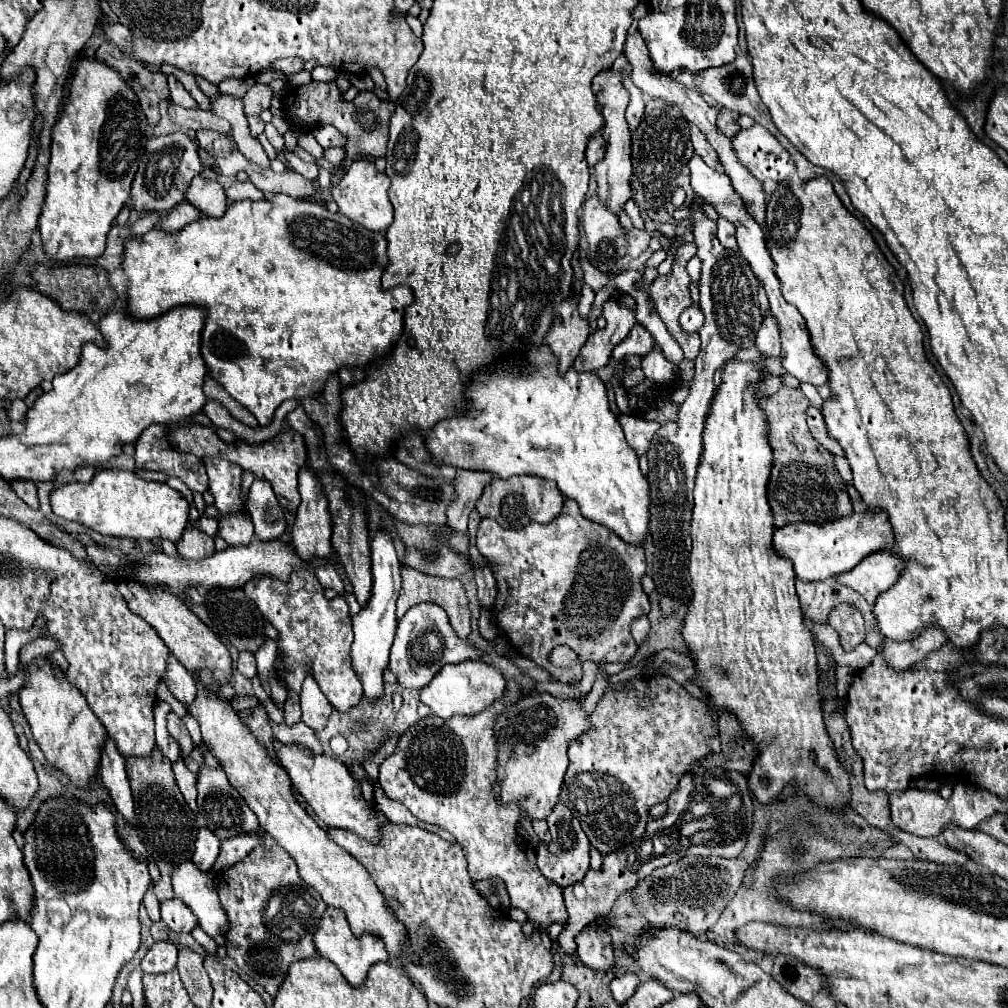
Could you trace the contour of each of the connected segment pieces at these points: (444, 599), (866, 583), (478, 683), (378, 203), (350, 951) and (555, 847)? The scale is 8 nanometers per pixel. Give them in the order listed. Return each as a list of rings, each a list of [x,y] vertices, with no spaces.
[[[402,567],[402,589],[400,589],[400,597],[396,601],[396,617],[400,619],[412,605],[418,605],[418,603],[424,603],[424,601],[432,601],[432,603],[440,605],[448,613],[450,625],[454,627],[454,631],[456,631],[456,635],[460,639],[466,639],[470,635],[470,631],[472,631],[472,627],[470,627],[472,613],[468,609],[468,597],[466,597],[464,585],[458,579],[430,577],[430,575],[418,573],[418,571],[410,569],[410,567]]]
[[[878,551],[858,563],[852,571],[840,573],[836,579],[842,581],[842,585],[858,591],[868,601],[868,605],[874,605],[878,593],[890,589],[904,567],[906,561],[894,551]]]
[[[460,661],[460,663],[446,663],[434,679],[420,689],[420,701],[426,703],[432,713],[438,717],[450,717],[450,715],[474,715],[486,709],[486,705],[494,703],[504,693],[506,679],[504,675],[486,661]]]
[[[358,159],[358,161],[354,161],[338,185],[332,185],[328,169],[319,167],[318,185],[334,197],[334,201],[338,203],[340,211],[346,213],[346,217],[358,221],[358,223],[364,225],[366,229],[374,229],[374,231],[386,231],[386,229],[388,229],[388,225],[390,225],[392,217],[394,217],[394,215],[392,215],[394,209],[392,209],[390,199],[388,199],[390,179],[388,179],[386,173],[380,173],[380,171],[374,167],[372,161],[368,161],[368,159]]]
[[[328,907],[320,925],[318,925],[318,931],[316,931],[316,937],[314,937],[314,943],[316,943],[316,949],[322,957],[326,957],[328,961],[332,961],[340,971],[342,975],[348,979],[350,985],[360,985],[368,973],[368,969],[378,963],[378,961],[388,961],[388,951],[382,943],[380,937],[376,935],[370,935],[370,933],[364,933],[360,939],[354,937],[348,921],[346,921],[346,915],[344,911],[336,909],[336,907]]]
[[[558,803],[554,807],[554,811],[546,817],[546,821],[548,821],[548,827],[550,827],[552,841],[546,843],[546,845],[544,843],[538,845],[538,865],[540,865],[540,871],[548,879],[554,879],[560,887],[566,887],[566,885],[582,879],[586,875],[586,871],[590,869],[590,857],[588,857],[590,841],[588,841],[586,833],[582,831],[580,821],[562,803]]]

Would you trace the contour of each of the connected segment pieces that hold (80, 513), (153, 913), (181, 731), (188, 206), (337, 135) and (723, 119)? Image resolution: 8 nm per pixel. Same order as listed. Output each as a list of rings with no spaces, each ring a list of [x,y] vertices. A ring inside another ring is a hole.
[[[102,469],[96,471],[90,483],[68,483],[52,493],[52,511],[68,521],[82,523],[102,535],[128,539],[170,539],[178,541],[188,525],[190,505],[176,489],[166,483],[144,481],[132,471]]]
[[[152,887],[148,889],[148,893],[144,895],[144,907],[146,907],[146,913],[152,921],[160,921],[160,903],[152,891]]]
[[[170,711],[168,713],[168,733],[180,743],[180,747],[182,747],[182,755],[186,757],[192,749],[194,749],[194,743],[192,743],[192,739],[190,739],[190,735],[188,735],[188,729],[186,729],[186,725],[182,723],[182,719],[174,713],[174,711]]]
[[[184,201],[184,203],[172,207],[170,211],[166,211],[166,215],[156,223],[156,227],[162,229],[162,231],[166,231],[166,233],[176,233],[176,231],[180,231],[182,227],[186,227],[188,223],[198,221],[198,219],[202,219],[202,217],[204,217],[204,215],[202,215],[202,211],[200,211],[198,207],[194,207],[192,203]]]
[[[322,125],[322,127],[314,129],[312,135],[314,135],[314,139],[316,139],[324,149],[326,149],[326,147],[342,147],[342,145],[348,141],[338,129],[334,129],[334,127],[330,127],[330,125]]]
[[[720,109],[720,111],[718,111],[718,117],[716,117],[718,129],[720,129],[720,131],[722,131],[726,137],[734,137],[734,135],[740,131],[738,117],[740,117],[740,113],[736,113],[736,111]]]

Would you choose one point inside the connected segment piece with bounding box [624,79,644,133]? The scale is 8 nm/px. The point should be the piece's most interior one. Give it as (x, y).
(634, 112)

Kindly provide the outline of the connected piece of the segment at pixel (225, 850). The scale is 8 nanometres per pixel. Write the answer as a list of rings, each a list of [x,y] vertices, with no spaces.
[[[242,835],[242,837],[222,841],[220,855],[218,855],[218,859],[213,866],[214,872],[217,875],[224,873],[228,867],[242,861],[242,857],[246,857],[246,853],[250,853],[250,849],[254,849],[254,847],[258,847],[258,837]]]

